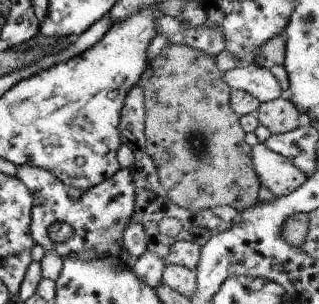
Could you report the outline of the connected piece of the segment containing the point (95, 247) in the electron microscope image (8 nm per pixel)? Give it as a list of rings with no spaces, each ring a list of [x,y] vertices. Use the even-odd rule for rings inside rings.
[[[31,165],[16,166],[16,177],[31,191],[30,235],[35,244],[42,246],[47,253],[58,254],[63,260],[75,255],[84,261],[93,259],[115,258],[121,260],[124,254],[122,238],[125,227],[131,222],[136,203],[135,183],[131,168],[120,168],[113,176],[102,180],[97,186],[83,191],[78,200],[67,197],[67,186],[52,172]],[[55,222],[69,223],[74,234],[64,243],[53,243],[48,236],[47,228]]]

